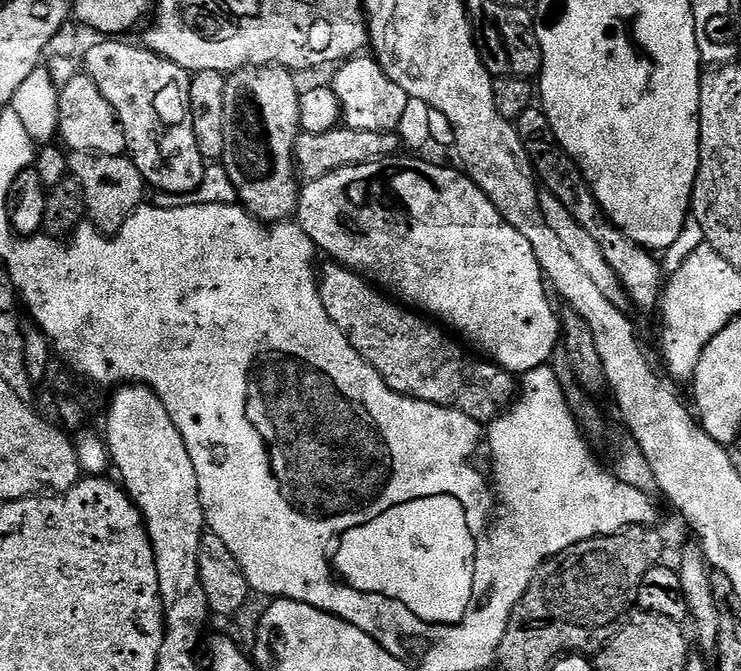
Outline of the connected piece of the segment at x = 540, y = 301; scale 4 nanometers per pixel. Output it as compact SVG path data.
M400 159L375 160L307 181L298 201L300 228L323 255L367 278L409 309L435 318L457 337L465 336L481 357L500 368L523 374L545 367L562 340L560 318L548 301L550 292L530 242L498 214L488 195L463 171Z

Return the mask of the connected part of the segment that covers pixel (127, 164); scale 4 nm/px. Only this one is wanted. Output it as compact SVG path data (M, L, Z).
M72 152L67 157L68 172L80 188L82 208L87 219L101 232L114 234L130 213L141 207L146 185L138 166L127 155L99 156L93 152Z

